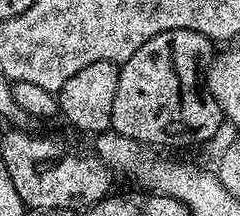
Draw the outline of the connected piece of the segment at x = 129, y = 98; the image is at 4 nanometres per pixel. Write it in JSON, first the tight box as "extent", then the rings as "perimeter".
{"extent":[110,30,224,148],"perimeter":[[[169,30],[152,36],[152,40],[132,52],[129,60],[118,66],[118,83],[112,104],[110,130],[120,136],[128,136],[128,140],[141,142],[147,148],[198,146],[201,142],[216,137],[218,129],[224,126],[224,115],[220,104],[206,89],[200,70],[198,74],[198,62],[205,63],[215,53],[214,46],[215,43],[207,34],[191,30]]]}

